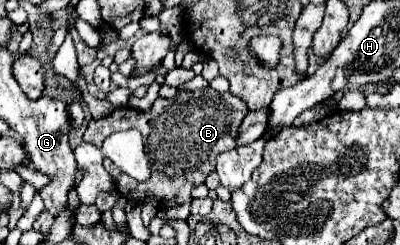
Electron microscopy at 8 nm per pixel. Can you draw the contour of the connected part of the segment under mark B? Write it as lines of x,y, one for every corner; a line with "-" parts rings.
212,88
194,90
194,92
180,90
172,100
158,98
148,112
138,112
132,108
116,108
100,120
90,120
84,132
84,140
100,148
104,138
110,136
112,132
138,128
144,136
150,170
152,170
148,182
118,178
114,176
116,172
112,170
110,174
124,198
136,200
140,204
150,202
160,210
168,210
190,202
190,192
196,186
204,184
206,176
214,170
216,156
236,146
234,138
238,134
238,126
246,116
246,112
248,106
244,106
244,102
230,92
220,94

